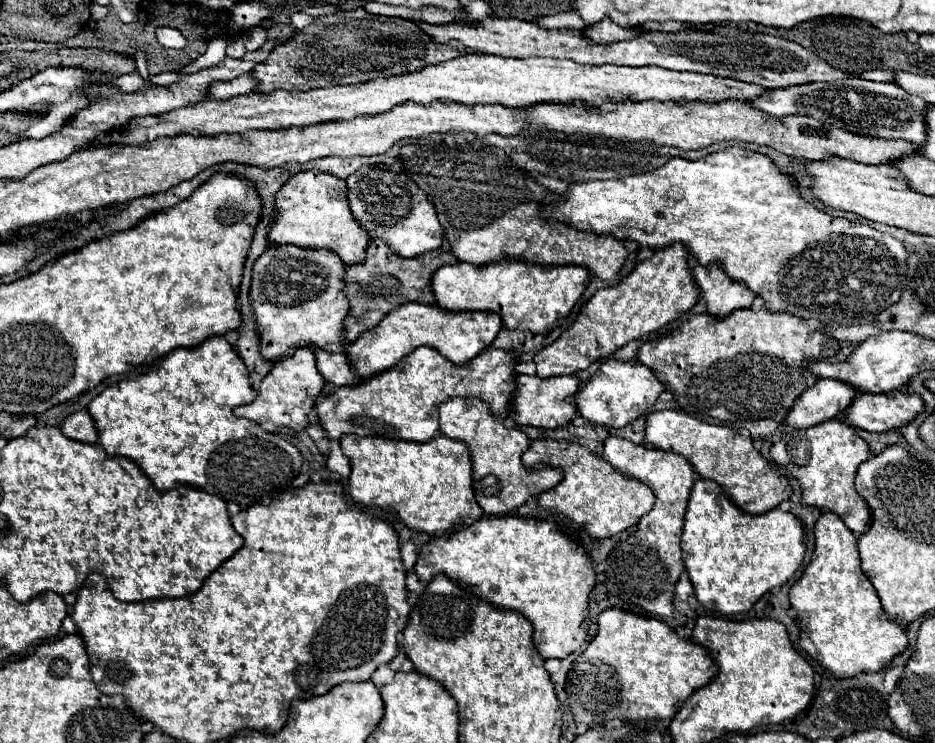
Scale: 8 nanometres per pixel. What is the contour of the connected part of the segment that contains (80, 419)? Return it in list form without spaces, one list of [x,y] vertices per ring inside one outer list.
[[[79,410],[79,412],[71,414],[63,422],[61,432],[67,438],[79,440],[79,442],[87,442],[87,444],[95,444],[97,442],[97,428],[95,428],[95,422],[93,422],[93,418],[91,418],[91,414],[87,410]]]

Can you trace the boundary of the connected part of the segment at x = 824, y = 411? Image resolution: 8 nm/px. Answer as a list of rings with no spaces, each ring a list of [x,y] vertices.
[[[817,380],[815,386],[803,392],[803,396],[789,410],[785,424],[793,428],[809,428],[839,416],[857,396],[851,384],[839,380]]]

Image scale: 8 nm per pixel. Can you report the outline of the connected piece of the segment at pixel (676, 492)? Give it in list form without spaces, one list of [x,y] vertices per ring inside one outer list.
[[[609,436],[603,442],[603,458],[613,464],[623,474],[637,476],[643,484],[653,488],[657,500],[653,510],[643,516],[637,524],[637,532],[627,540],[621,542],[611,556],[607,558],[605,570],[605,586],[609,596],[617,596],[623,600],[627,610],[637,614],[651,614],[669,618],[673,616],[673,596],[675,596],[675,582],[679,580],[681,572],[685,570],[681,560],[681,530],[683,518],[687,510],[687,500],[693,488],[693,466],[685,456],[647,448],[643,444],[633,444],[625,438]]]

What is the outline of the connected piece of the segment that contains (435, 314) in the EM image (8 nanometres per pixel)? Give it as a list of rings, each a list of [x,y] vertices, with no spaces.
[[[407,302],[395,310],[391,310],[379,326],[363,332],[353,344],[347,344],[345,352],[353,366],[353,370],[361,378],[371,378],[379,372],[393,368],[403,356],[411,354],[419,346],[431,346],[439,350],[445,358],[455,364],[465,364],[473,360],[481,350],[491,346],[495,336],[501,330],[501,316],[495,312],[447,312],[435,304],[419,304]]]

